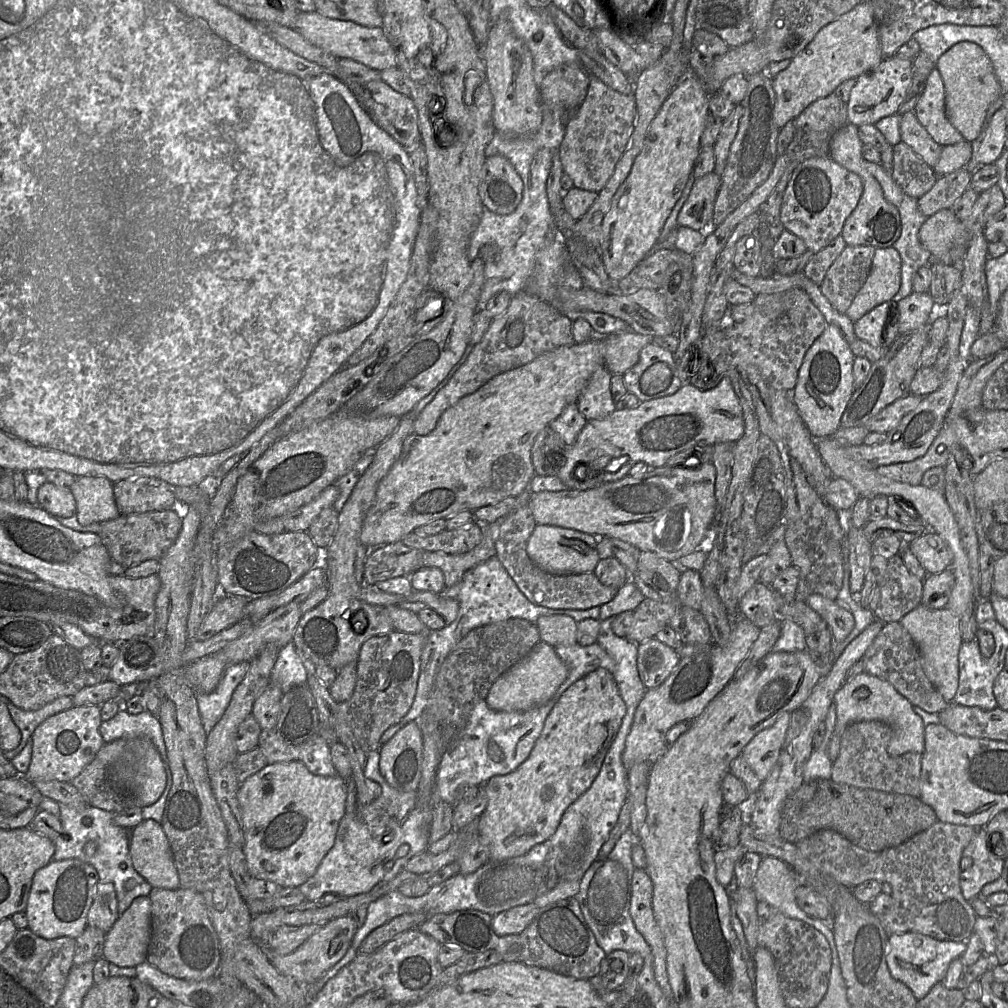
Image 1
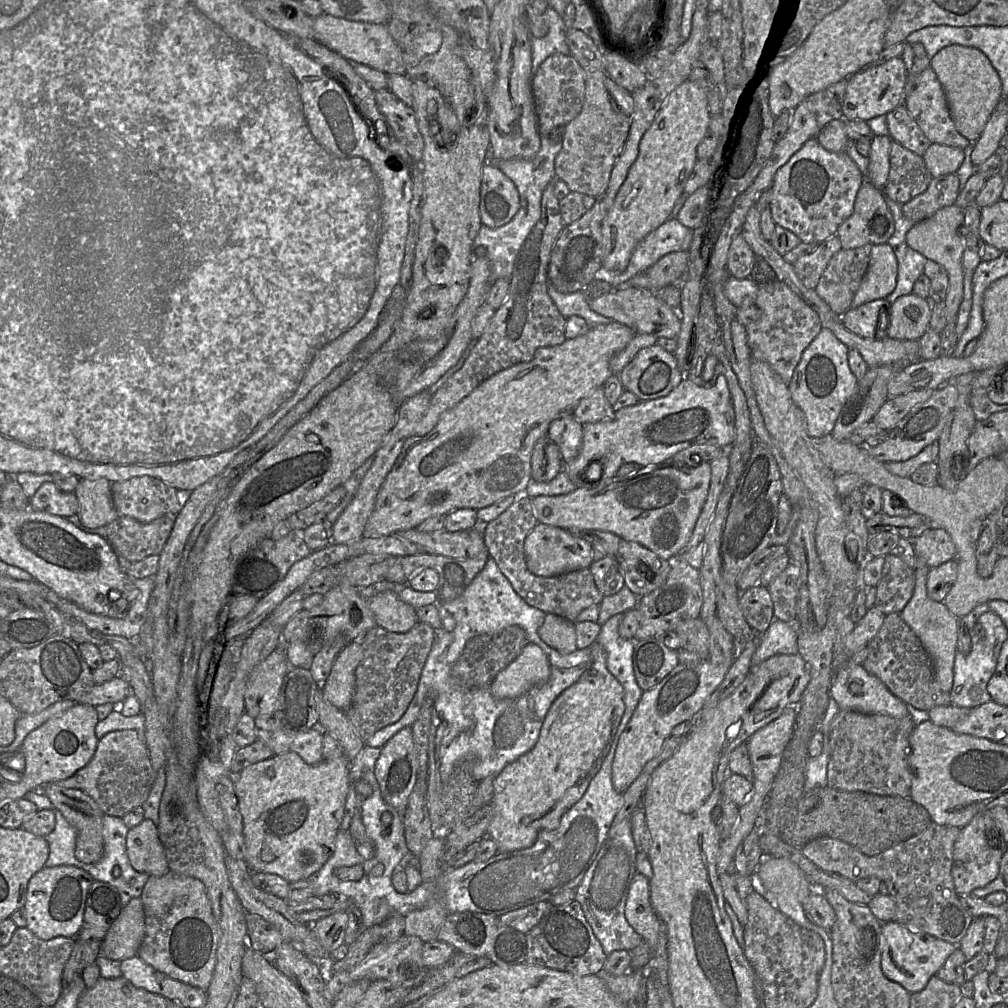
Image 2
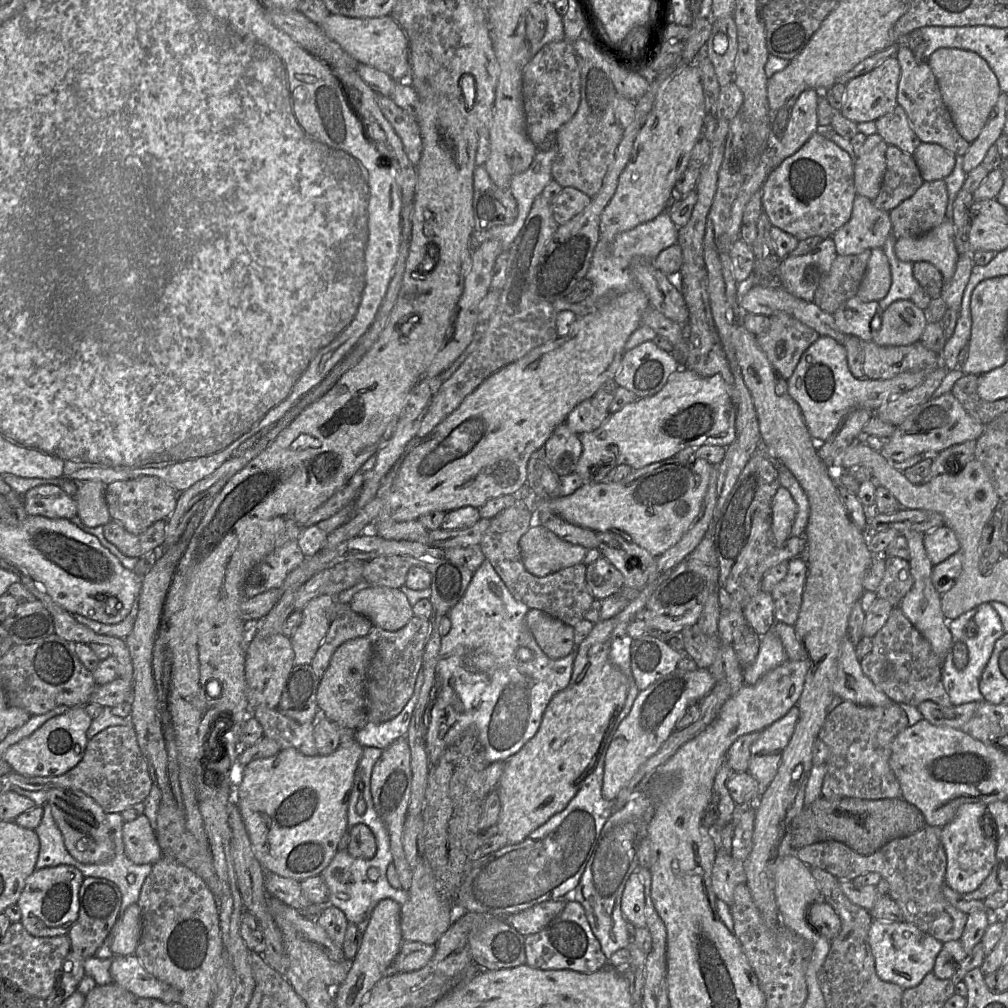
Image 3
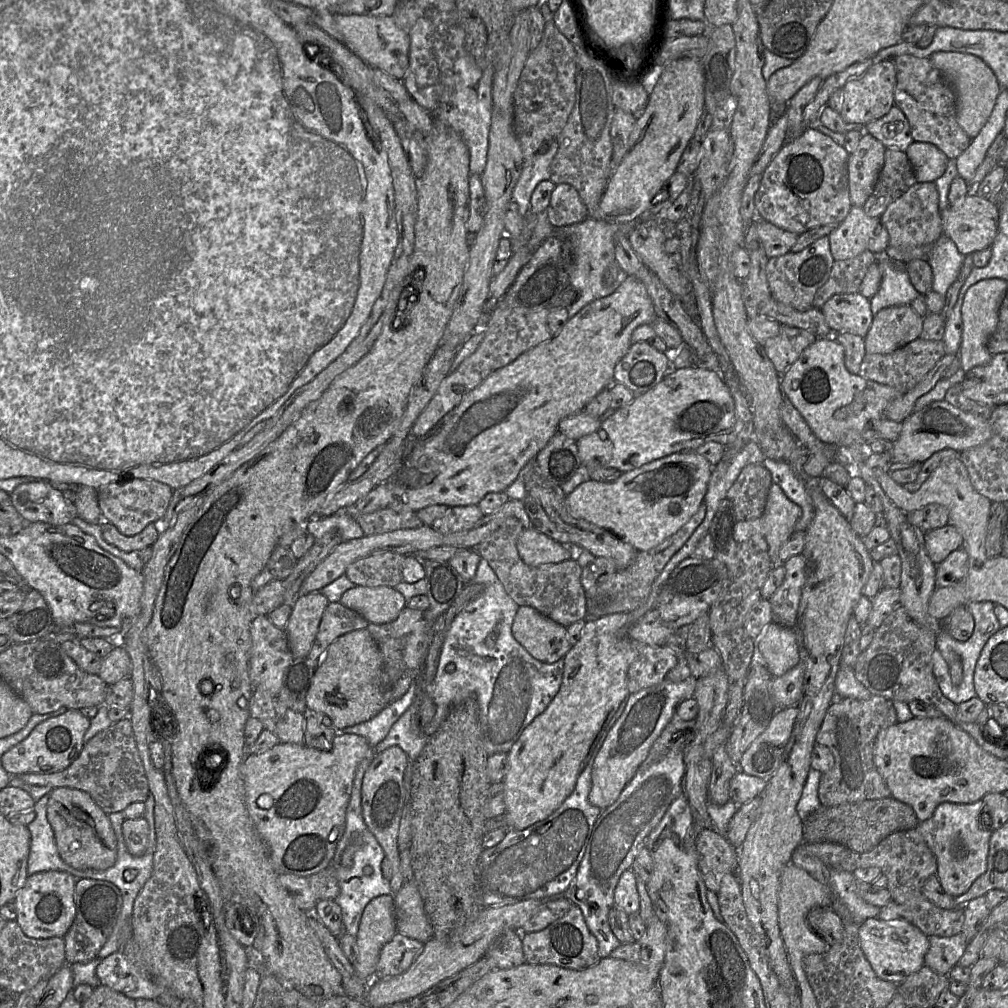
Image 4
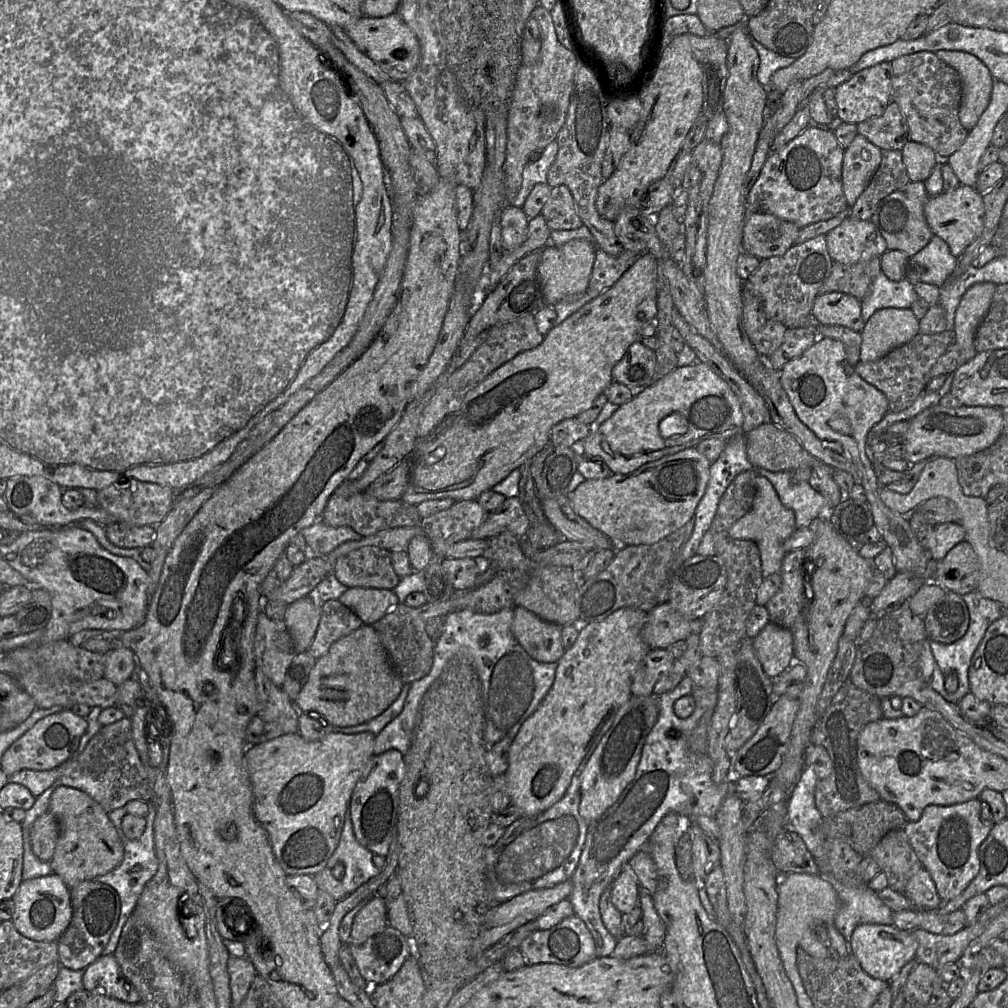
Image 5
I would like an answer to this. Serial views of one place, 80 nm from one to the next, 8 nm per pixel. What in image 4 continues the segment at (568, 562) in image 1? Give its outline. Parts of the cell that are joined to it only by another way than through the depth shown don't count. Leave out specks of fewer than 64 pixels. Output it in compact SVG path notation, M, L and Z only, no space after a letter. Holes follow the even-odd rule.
M532 527L520 534L517 549L523 562L533 567L574 559L576 554L573 547L563 545Z

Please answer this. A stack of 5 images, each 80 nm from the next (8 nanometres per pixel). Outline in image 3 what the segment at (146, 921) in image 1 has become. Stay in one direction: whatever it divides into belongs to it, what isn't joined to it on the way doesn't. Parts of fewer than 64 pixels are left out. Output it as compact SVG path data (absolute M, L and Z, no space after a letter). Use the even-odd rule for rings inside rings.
M137 903L125 910L111 928L110 950L115 956L133 955L141 934L141 911Z

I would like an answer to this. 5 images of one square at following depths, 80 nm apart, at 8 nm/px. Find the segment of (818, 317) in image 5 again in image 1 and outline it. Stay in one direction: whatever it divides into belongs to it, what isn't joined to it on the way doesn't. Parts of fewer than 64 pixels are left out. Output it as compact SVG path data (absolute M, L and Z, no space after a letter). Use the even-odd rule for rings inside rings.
M890 300L879 304L854 322L854 332L859 339L872 346L889 347L899 336L896 322L896 302Z

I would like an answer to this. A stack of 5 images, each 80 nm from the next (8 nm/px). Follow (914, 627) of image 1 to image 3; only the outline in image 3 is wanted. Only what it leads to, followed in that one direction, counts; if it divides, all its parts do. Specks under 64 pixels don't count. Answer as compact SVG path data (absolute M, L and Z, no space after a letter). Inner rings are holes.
M915 531L901 534L906 538L909 548L910 558L908 563L913 576L913 586L899 603L899 607L912 625L927 639L932 650L943 664L947 655L952 651L954 641L948 627L948 621L941 608L941 595L932 584L931 576L934 565L931 563L924 548L924 534Z

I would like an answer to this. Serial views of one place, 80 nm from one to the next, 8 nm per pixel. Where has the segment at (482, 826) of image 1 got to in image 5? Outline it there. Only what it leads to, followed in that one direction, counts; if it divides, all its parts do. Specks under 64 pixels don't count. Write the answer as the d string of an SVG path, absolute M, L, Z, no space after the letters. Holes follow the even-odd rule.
M625 607L614 611L609 616L600 621L579 624L580 630L577 640L569 649L566 649L563 656L557 662L555 679L549 692L547 693L539 707L536 709L536 711L521 725L517 735L514 737L509 748L508 768L505 772L507 789L511 799L511 804L518 808L521 816L537 816L540 813L549 809L552 805L554 805L563 797L571 783L573 774L579 767L582 760L585 757L588 757L587 761L589 760L600 739L608 730L614 714L633 696L631 693L631 683L634 674L650 649L641 637L641 630L647 620L647 613L648 612L644 612L642 610Z

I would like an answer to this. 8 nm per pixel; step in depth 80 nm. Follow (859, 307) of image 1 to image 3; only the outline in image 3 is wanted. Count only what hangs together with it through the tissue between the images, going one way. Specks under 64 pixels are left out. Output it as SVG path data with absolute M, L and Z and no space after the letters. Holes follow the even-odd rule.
M883 248L872 249L856 296L864 302L879 302L888 294L891 283L890 264Z

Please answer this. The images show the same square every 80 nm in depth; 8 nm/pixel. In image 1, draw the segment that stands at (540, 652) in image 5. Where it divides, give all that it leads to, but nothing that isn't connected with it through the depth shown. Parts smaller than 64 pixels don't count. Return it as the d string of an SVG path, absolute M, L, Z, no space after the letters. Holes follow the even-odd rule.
M565 614L545 615L536 621L540 640L553 647L571 646L577 643L577 622Z

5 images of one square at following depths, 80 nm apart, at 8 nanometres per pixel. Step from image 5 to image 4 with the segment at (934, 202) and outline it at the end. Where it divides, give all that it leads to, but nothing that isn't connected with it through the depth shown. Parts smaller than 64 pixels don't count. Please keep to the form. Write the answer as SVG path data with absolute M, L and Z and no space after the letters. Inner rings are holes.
M972 191L954 205L941 211L943 235L949 237L963 255L973 254L990 248L997 236L1000 209L991 200L982 198Z

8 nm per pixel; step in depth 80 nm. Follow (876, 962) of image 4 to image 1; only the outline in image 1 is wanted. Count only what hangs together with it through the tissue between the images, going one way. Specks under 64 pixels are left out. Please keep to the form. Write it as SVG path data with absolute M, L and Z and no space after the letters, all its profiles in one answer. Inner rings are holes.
M915 932L892 934L888 936L886 963L891 976L909 987L920 1000L936 983L942 982L950 963L962 957L966 949L966 942L938 940Z

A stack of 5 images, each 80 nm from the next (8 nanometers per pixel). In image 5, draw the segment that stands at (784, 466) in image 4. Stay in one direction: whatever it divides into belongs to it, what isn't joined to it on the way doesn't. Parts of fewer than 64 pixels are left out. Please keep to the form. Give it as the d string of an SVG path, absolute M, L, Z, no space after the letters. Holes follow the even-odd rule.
M762 468L754 471L767 478L782 504L793 510L796 528L807 527L813 519L825 517L829 512L831 505L828 499L815 490L809 481L792 482L792 471L772 472Z

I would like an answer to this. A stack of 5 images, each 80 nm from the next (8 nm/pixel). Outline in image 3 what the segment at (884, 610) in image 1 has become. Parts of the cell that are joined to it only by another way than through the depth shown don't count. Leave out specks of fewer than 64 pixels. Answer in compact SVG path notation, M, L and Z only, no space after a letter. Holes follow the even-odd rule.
M885 557L885 569L882 580L875 591L877 598L887 600L893 607L899 603L913 586L913 576L907 560Z

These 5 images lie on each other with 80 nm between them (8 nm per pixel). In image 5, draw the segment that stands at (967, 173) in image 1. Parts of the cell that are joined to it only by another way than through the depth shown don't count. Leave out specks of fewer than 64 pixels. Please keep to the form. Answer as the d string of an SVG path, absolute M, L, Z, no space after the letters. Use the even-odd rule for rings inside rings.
M910 181L879 202L870 221L885 239L887 250L902 251L911 258L930 242L934 234L927 224L924 213L929 198L924 182Z

